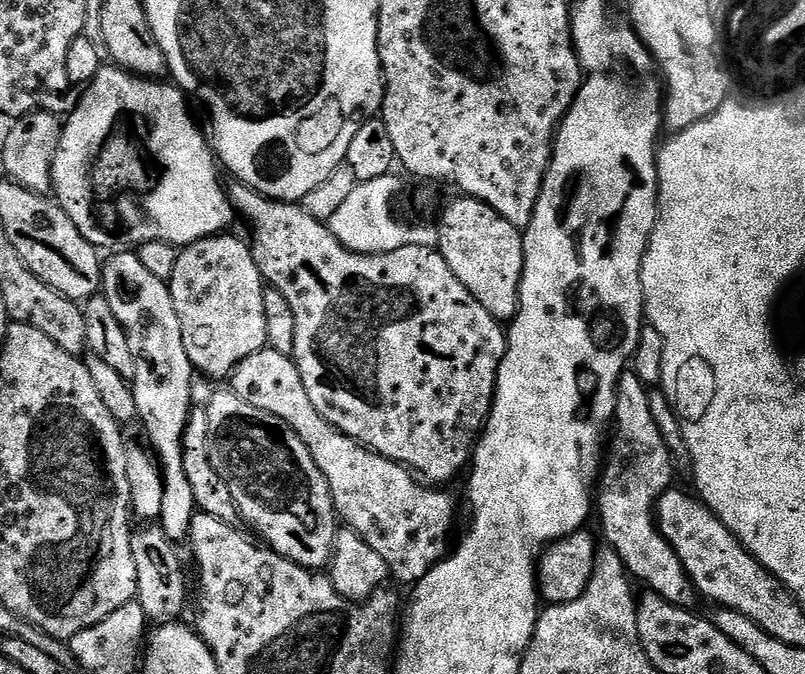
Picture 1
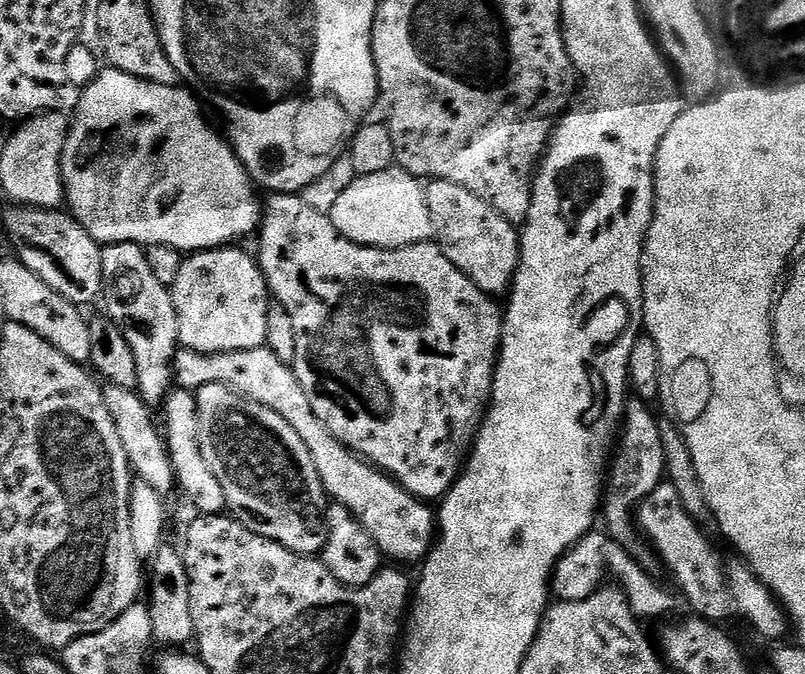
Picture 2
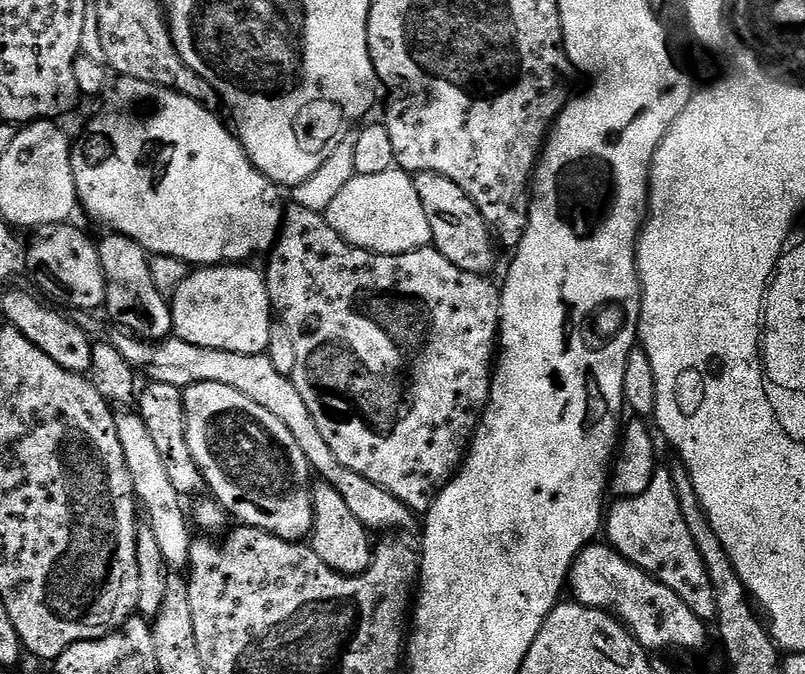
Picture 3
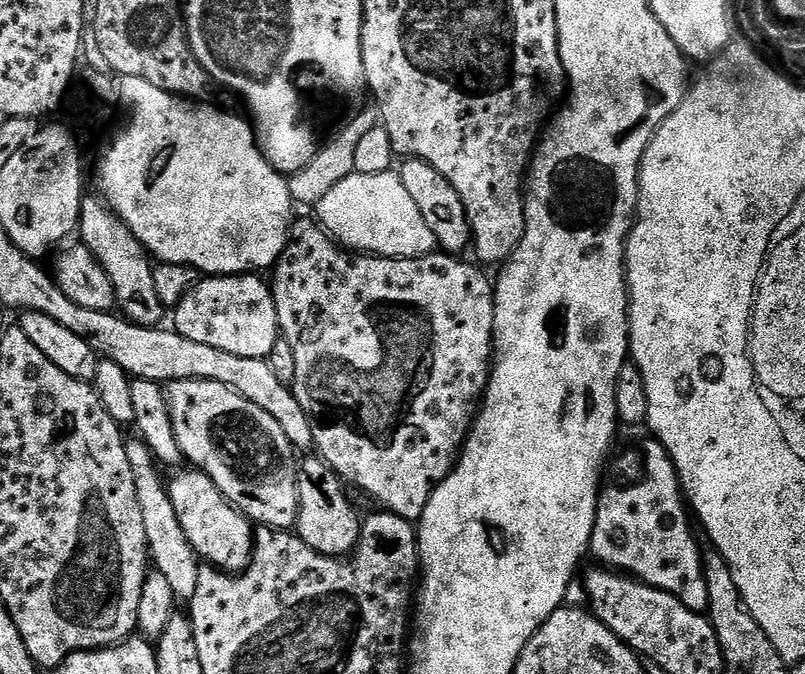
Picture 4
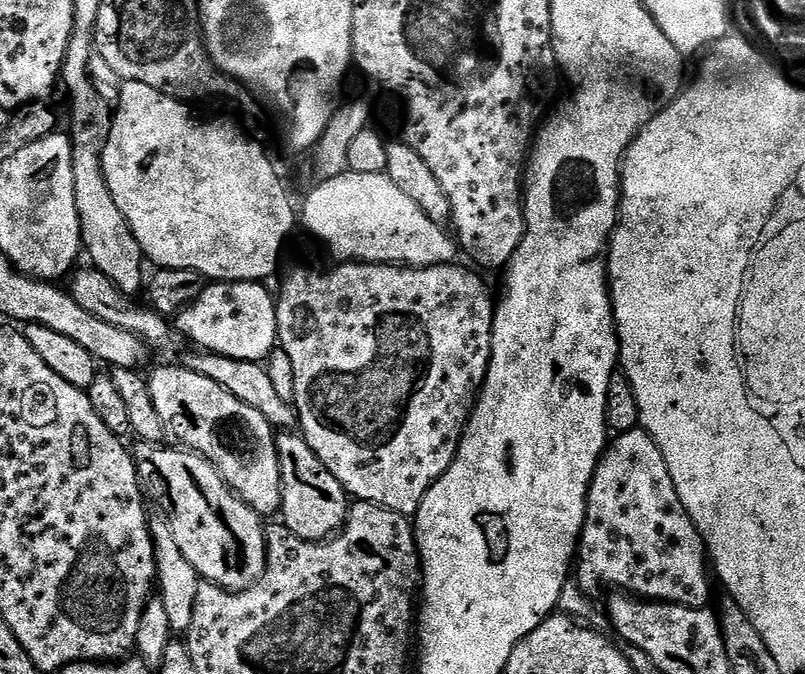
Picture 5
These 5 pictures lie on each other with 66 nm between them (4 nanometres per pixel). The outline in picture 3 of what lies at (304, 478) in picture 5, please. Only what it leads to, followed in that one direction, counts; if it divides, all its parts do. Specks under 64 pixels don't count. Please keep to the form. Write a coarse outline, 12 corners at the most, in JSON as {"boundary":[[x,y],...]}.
{"boundary":[[312,485],[310,546],[330,570],[360,576],[374,540],[342,494]]}

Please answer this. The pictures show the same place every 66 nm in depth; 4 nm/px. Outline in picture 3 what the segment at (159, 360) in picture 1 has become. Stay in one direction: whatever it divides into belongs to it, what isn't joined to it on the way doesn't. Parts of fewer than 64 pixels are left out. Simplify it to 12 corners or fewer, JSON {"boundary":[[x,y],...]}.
{"boundary":[[99,237],[104,308],[123,331],[159,342],[172,306],[150,278],[149,253]]}

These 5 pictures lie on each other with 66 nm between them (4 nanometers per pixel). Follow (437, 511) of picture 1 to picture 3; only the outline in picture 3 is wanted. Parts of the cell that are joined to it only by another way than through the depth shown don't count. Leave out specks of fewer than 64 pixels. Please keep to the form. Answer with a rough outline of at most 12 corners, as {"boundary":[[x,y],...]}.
{"boundary":[[123,330],[111,344],[141,377],[181,390],[222,382],[294,434],[309,469],[380,534],[411,508],[346,470],[292,379],[266,354]]}

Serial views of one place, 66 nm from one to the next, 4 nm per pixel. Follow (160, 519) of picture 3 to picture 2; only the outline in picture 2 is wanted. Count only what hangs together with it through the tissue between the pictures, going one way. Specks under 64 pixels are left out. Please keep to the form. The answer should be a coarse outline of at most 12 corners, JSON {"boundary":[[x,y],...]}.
{"boundary":[[107,385],[106,410],[129,467],[163,496],[176,483],[149,405]]}

